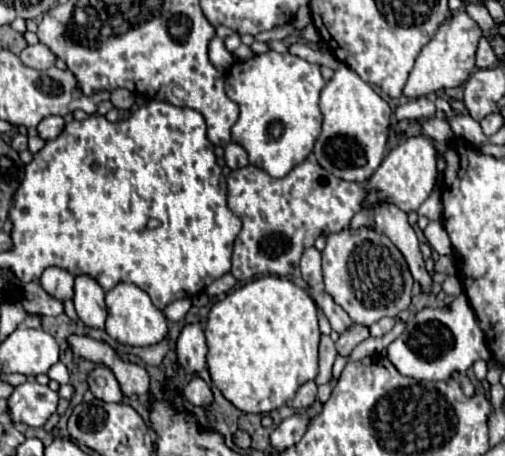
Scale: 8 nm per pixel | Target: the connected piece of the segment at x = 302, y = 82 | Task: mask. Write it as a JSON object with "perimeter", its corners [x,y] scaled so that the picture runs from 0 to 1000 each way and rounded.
{"perimeter":[[[525,114],[513,123],[501,123],[489,136],[465,136],[450,167],[446,167],[446,206],[473,228],[473,259],[457,281],[457,298],[461,311],[477,316],[489,338],[493,338],[493,355],[501,364],[525,368],[541,390],[560,390],[564,382],[572,382],[592,355],[600,355],[620,320],[624,320],[624,303],[632,303],[632,285],[636,285],[636,241],[632,241],[632,206],[644,189],[644,175],[636,167],[632,140],[616,140],[600,127],[576,123],[572,114],[564,118],[549,118],[549,114]]]}

